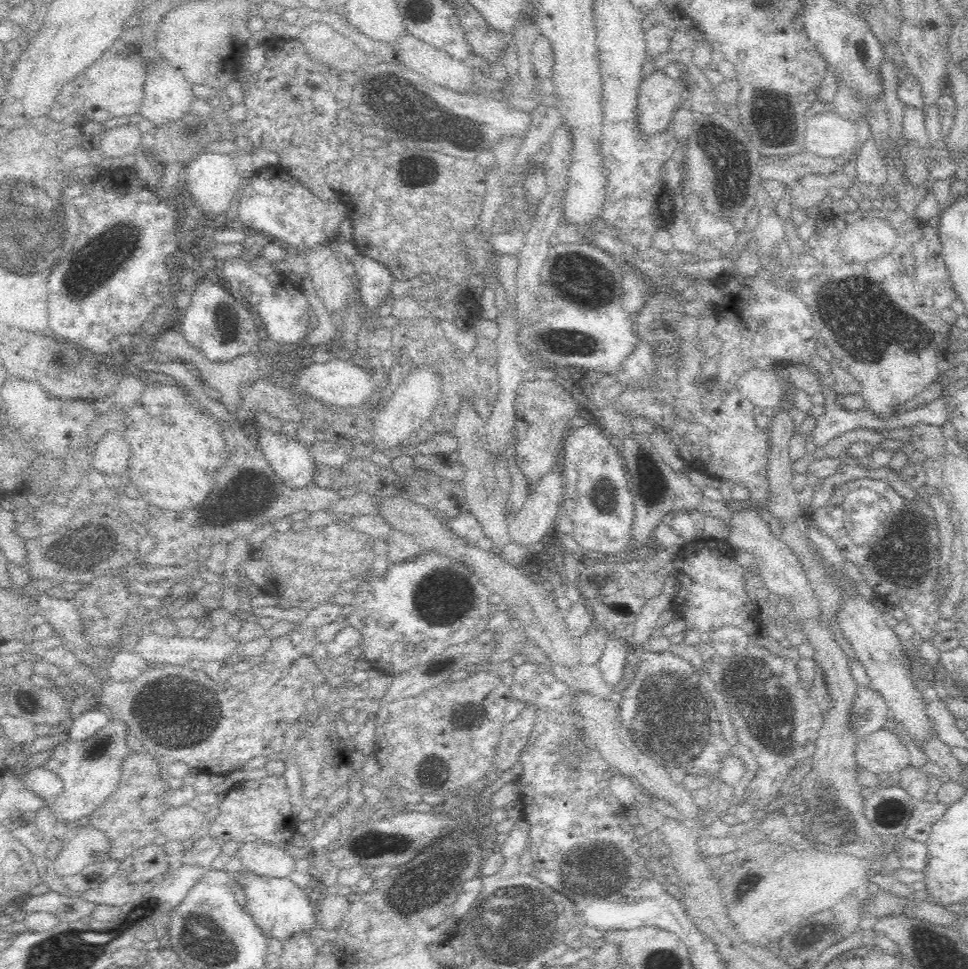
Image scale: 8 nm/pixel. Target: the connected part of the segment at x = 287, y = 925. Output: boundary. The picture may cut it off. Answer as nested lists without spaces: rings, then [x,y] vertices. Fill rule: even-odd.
[[[236,874],[238,880],[246,886],[246,910],[252,912],[254,920],[258,925],[258,929],[262,934],[276,938],[278,942],[286,942],[288,938],[296,936],[296,934],[308,934],[314,924],[316,924],[316,916],[314,910],[308,902],[309,894],[298,887],[291,879],[284,877],[262,877],[250,876],[246,874],[246,878],[240,878],[240,874]]]

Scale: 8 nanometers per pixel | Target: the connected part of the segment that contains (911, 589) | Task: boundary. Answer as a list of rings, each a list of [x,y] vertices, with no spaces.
[[[868,478],[853,480],[840,485],[835,490],[838,499],[850,494],[853,490],[869,489],[875,491],[892,504],[892,514],[886,517],[882,523],[882,532],[877,532],[874,538],[870,538],[864,546],[846,546],[846,560],[856,564],[860,570],[860,576],[866,584],[878,594],[886,606],[896,605],[904,610],[906,620],[912,623],[914,632],[920,634],[921,642],[931,641],[938,634],[937,622],[939,619],[939,603],[936,595],[932,592],[938,586],[937,576],[939,569],[939,532],[937,529],[937,520],[935,512],[929,504],[929,500],[921,500],[918,496],[913,500],[904,499],[896,490],[886,482],[881,480],[872,480]]]

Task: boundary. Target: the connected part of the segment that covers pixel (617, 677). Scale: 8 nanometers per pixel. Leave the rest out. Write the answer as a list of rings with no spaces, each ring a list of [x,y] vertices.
[[[609,638],[603,655],[599,661],[599,668],[606,683],[616,689],[622,683],[626,655],[630,650],[628,641]]]

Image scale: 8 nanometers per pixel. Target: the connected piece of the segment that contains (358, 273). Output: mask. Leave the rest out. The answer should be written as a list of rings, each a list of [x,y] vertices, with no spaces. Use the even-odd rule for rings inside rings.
[[[359,254],[351,263],[355,267],[355,281],[359,285],[363,312],[375,310],[388,299],[394,280],[391,270],[380,262]]]

